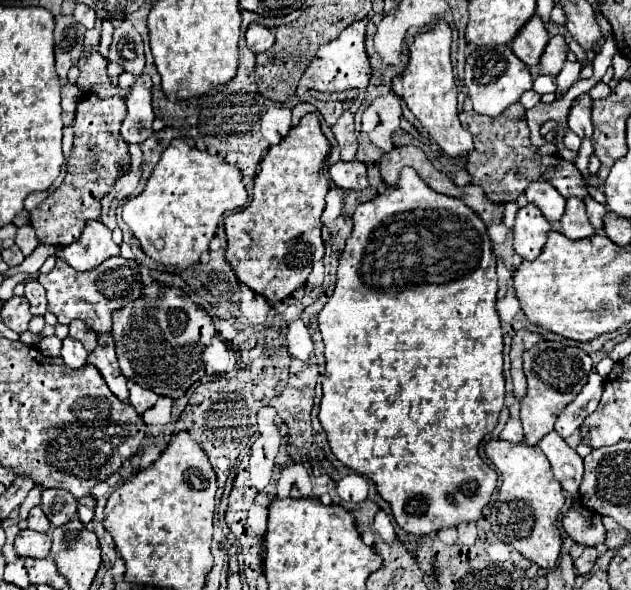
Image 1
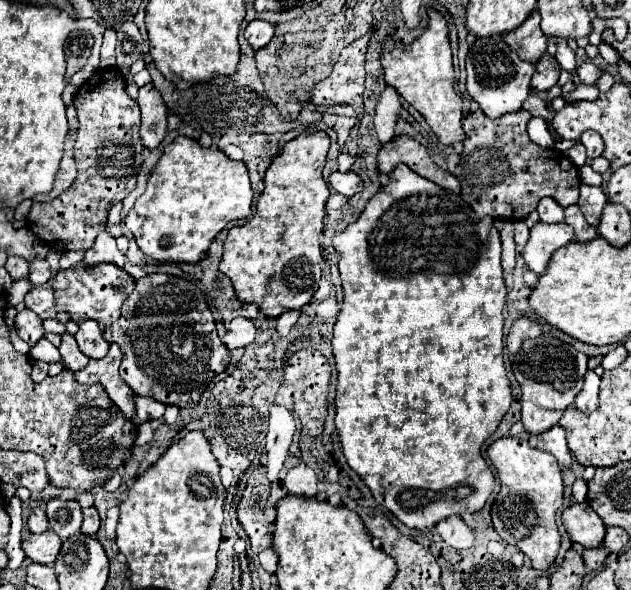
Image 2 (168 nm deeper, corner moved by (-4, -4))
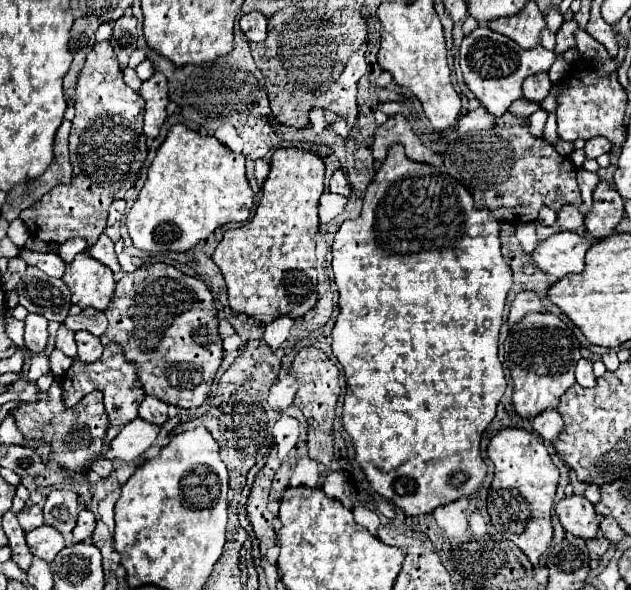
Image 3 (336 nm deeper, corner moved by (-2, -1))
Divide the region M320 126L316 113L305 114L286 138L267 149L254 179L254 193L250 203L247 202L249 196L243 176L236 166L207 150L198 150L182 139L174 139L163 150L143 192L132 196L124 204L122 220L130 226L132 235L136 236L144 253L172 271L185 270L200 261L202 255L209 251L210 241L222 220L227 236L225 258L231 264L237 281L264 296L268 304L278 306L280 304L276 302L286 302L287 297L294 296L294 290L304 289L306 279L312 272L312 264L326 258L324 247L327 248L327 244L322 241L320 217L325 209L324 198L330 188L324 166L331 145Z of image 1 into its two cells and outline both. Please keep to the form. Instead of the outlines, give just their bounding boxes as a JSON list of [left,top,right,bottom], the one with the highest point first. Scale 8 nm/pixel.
[[222,113,331,306],[122,139,248,271]]

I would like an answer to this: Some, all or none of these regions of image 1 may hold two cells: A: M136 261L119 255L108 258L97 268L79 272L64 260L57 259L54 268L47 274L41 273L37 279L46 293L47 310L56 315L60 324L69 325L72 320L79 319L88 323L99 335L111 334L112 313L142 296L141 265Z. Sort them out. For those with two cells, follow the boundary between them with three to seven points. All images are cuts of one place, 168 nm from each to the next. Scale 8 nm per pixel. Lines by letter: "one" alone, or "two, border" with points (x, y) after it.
A: one

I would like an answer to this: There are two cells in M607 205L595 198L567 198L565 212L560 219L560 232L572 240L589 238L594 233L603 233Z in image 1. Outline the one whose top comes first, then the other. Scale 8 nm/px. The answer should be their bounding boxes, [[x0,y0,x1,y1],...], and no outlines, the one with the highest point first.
[[583,196,607,233],[560,198,596,240]]

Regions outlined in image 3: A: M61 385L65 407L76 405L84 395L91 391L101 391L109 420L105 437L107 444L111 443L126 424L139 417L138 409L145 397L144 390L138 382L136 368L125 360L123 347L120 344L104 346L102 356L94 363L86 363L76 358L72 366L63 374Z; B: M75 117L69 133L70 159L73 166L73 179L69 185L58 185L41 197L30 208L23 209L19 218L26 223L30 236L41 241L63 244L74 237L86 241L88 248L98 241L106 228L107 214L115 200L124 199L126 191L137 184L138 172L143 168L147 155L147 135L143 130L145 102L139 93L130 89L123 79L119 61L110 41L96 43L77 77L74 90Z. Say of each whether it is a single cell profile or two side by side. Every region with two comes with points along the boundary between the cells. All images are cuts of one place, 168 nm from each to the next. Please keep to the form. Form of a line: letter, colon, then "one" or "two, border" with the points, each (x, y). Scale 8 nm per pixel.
A: one
B: one

